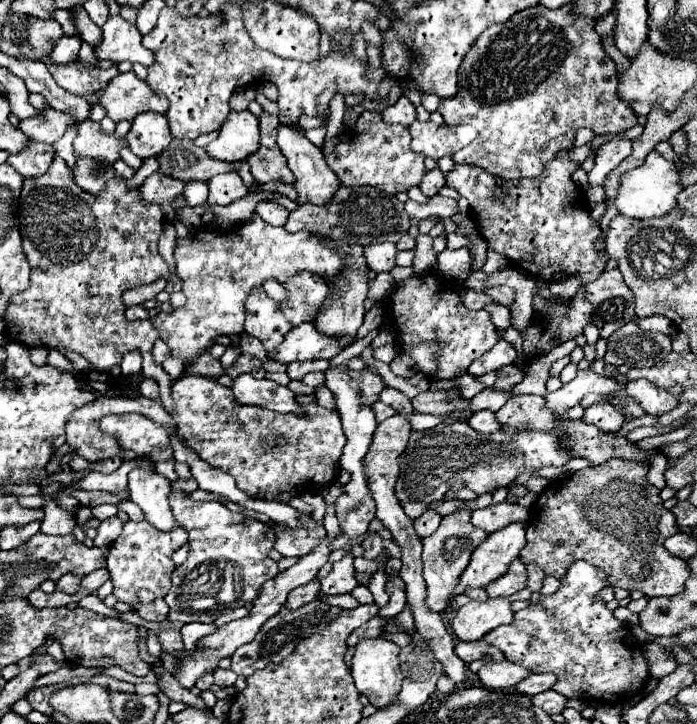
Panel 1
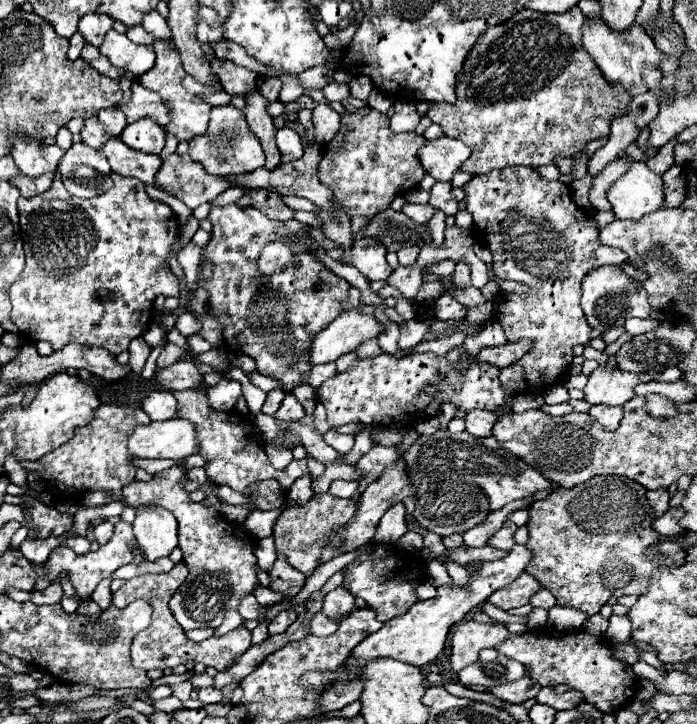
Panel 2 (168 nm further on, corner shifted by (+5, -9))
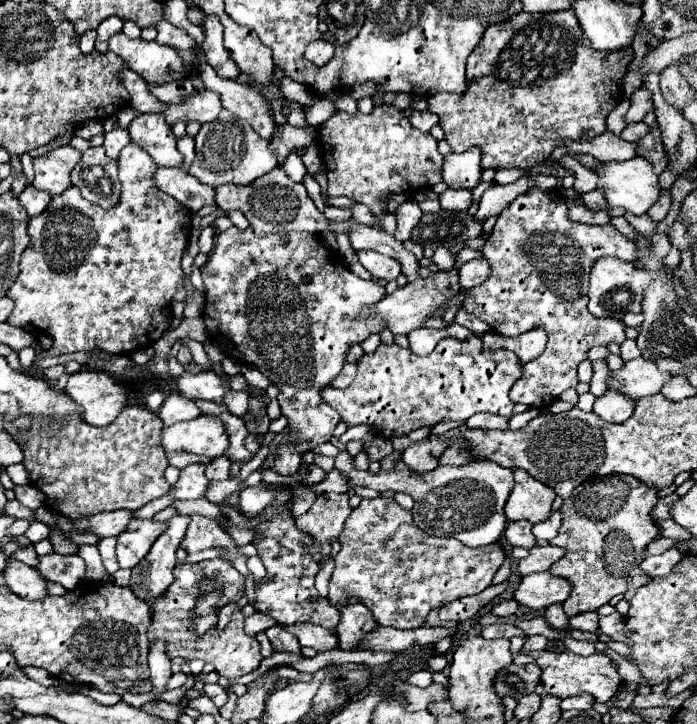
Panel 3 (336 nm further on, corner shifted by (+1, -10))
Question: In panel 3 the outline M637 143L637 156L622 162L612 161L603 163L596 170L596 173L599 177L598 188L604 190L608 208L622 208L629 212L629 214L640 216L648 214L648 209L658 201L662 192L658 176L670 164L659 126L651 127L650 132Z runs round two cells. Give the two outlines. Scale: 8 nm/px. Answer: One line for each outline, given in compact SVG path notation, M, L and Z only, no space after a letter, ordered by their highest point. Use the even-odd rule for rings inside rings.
M653 126L647 135L637 142L637 156L642 156L653 166L659 176L669 164L659 126Z
M634 156L632 159L622 162L612 161L603 163L597 170L599 177L598 188L604 190L609 207L625 209L629 214L637 216L648 214L648 209L658 201L662 189L658 182L658 174L653 166L642 156Z

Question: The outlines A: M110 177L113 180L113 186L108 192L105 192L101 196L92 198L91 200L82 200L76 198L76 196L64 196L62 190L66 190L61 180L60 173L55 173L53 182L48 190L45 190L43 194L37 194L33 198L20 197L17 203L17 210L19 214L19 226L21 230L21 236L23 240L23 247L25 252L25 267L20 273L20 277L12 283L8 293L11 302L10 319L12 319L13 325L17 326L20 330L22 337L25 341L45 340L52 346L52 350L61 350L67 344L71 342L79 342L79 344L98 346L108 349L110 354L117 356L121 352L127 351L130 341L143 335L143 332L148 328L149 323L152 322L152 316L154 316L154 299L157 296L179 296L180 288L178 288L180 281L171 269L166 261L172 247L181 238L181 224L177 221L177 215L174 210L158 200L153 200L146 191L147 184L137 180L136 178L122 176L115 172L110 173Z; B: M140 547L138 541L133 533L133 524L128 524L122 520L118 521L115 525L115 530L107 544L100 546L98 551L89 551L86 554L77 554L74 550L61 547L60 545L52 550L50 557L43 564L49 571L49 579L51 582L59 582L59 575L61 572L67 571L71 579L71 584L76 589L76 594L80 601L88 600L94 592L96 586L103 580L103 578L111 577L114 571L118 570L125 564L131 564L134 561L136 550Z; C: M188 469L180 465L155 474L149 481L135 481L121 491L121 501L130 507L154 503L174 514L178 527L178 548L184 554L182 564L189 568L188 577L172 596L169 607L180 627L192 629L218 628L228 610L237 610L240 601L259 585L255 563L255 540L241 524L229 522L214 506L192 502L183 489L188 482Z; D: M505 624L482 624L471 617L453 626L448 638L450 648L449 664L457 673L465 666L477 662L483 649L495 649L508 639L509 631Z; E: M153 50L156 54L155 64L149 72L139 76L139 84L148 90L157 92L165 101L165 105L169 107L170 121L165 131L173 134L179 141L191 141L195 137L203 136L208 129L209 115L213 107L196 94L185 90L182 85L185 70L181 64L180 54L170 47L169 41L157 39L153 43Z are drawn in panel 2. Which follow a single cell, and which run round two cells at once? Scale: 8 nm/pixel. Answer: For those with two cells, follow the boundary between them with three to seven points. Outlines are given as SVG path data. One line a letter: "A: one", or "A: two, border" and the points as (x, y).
A: one
B: one
C: one
D: one
E: one

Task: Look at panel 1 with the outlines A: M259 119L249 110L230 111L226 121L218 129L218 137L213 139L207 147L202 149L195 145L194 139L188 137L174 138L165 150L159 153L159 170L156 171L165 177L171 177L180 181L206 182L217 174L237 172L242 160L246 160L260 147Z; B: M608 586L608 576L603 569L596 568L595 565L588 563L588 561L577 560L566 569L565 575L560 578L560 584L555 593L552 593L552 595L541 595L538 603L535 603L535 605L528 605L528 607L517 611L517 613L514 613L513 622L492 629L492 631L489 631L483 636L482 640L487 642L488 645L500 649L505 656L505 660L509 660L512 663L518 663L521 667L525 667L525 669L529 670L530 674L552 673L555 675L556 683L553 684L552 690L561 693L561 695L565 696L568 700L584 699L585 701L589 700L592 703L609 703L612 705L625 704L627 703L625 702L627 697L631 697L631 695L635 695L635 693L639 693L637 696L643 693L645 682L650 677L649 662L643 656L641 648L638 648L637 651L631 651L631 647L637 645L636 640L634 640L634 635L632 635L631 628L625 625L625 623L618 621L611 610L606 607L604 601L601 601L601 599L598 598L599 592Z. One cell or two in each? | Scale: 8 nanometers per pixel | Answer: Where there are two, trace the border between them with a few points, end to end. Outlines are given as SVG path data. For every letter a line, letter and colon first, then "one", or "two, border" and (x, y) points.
A: two, border (204, 148), (208, 154), (219, 160), (225, 160), (230, 163), (239, 162)
B: one

